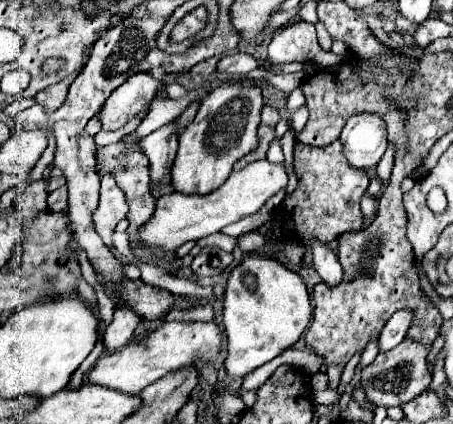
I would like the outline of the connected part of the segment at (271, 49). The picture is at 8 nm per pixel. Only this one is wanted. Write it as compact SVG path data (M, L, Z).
M297 22L275 34L267 46L269 64L291 64L291 62L317 62L323 68L343 62L341 56L325 52L315 34L315 26L307 22Z

